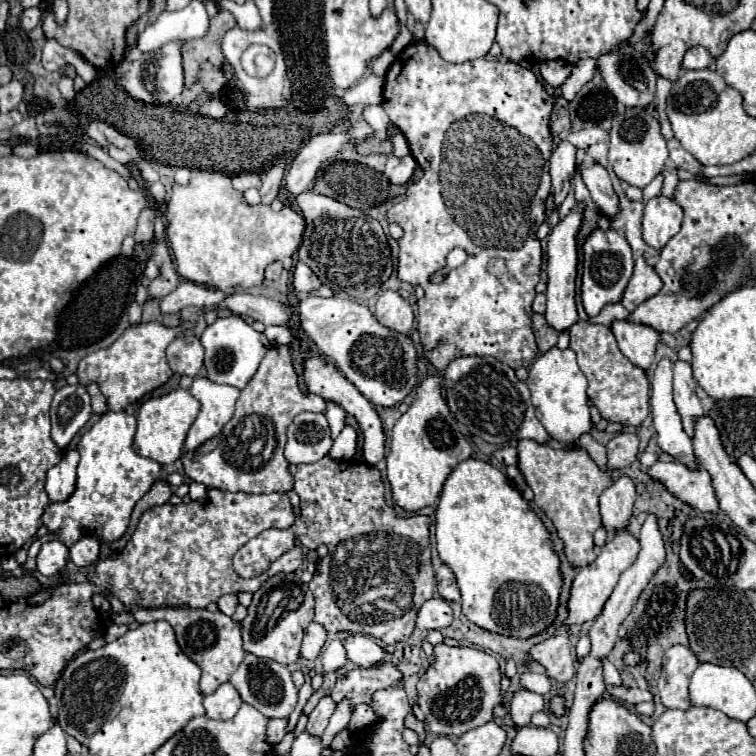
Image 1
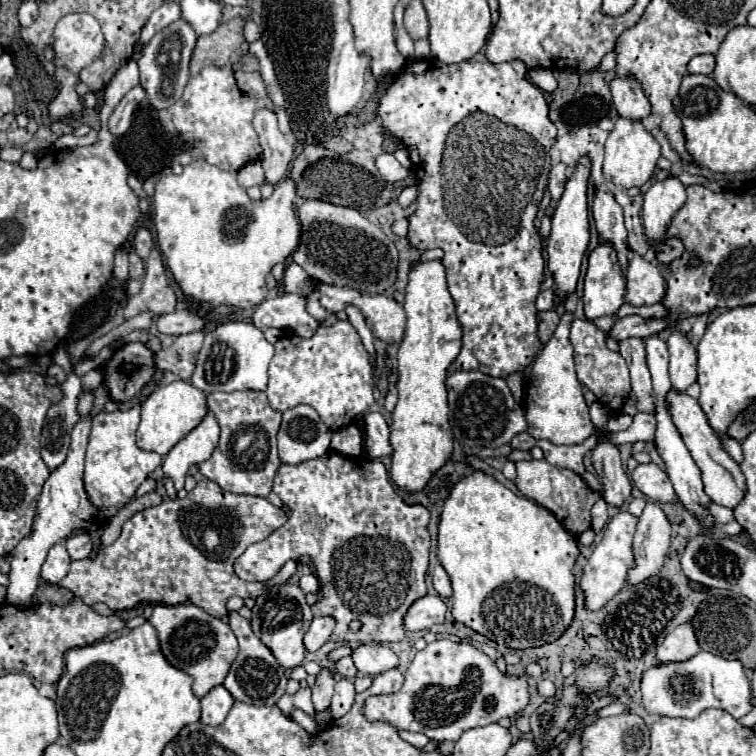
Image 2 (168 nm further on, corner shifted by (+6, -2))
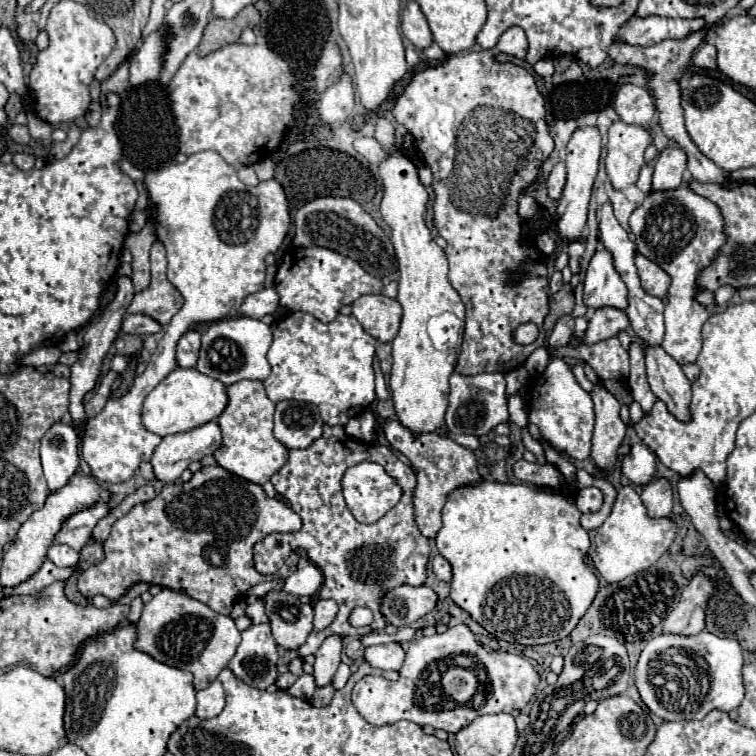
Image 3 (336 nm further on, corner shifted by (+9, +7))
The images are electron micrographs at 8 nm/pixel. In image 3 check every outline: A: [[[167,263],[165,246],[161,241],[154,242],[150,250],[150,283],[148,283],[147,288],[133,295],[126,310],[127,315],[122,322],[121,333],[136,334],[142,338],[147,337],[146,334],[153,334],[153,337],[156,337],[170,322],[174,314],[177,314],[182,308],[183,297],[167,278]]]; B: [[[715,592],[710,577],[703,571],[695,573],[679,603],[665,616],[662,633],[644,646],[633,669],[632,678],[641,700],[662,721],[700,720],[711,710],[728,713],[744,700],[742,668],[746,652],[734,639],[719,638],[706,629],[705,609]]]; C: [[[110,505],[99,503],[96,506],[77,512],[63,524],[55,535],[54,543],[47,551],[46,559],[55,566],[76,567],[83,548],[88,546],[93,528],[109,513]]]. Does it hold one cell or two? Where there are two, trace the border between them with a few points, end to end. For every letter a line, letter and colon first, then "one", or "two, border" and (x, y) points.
A: two, border (127, 314), (144, 313), (154, 317), (163, 326)
B: two, border (705, 629), (703, 628), (695, 635), (689, 636), (661, 633)
C: two, border (54, 543), (65, 543), (72, 549), (81, 552)

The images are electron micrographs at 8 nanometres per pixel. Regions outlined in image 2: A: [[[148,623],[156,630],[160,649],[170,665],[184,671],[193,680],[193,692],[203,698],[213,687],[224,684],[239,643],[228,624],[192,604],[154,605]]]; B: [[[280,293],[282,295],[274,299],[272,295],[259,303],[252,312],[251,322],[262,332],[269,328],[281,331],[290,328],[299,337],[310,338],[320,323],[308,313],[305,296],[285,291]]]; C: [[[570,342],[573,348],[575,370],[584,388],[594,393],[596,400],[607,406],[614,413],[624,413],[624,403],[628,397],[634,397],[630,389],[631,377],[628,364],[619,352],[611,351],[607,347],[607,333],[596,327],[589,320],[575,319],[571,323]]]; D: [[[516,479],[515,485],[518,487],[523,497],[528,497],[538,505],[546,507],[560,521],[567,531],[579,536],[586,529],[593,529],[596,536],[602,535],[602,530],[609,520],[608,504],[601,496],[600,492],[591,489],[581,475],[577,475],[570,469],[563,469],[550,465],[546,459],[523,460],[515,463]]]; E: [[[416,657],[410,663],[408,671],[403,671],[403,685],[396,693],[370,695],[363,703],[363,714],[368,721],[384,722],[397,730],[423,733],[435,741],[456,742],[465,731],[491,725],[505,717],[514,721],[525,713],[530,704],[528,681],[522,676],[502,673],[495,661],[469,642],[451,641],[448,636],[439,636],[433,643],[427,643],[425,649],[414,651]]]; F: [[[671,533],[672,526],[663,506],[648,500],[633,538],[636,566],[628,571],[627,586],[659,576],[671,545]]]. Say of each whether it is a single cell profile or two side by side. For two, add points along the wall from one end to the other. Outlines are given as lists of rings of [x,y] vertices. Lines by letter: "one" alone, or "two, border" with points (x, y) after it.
A: one
B: one
C: one
D: two, border (601, 496), (590, 509), (591, 527)
E: one
F: one

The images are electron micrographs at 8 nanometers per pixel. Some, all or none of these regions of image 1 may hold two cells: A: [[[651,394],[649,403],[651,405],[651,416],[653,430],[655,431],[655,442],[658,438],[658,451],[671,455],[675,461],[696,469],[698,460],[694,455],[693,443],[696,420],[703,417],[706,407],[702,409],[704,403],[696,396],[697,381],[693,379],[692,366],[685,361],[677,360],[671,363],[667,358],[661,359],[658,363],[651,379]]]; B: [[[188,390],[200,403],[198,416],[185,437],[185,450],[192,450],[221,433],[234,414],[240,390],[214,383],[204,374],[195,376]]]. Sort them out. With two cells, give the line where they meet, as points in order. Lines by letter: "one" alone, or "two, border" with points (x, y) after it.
A: two, border (673, 364), (672, 399), (679, 415), (681, 426), (691, 437)
B: one

